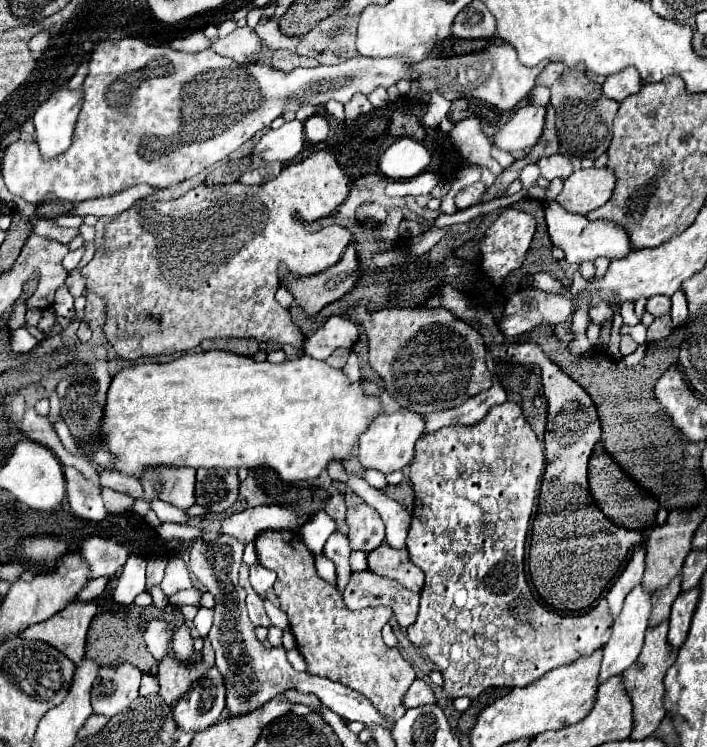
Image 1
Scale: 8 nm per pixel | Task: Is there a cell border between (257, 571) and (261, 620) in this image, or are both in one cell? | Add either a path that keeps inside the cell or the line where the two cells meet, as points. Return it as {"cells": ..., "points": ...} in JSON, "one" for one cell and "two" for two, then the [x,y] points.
{"cells":"two","points":[[251,586],[253,587],[253,590],[258,594],[258,597],[261,597],[261,600],[263,601],[265,608]]}

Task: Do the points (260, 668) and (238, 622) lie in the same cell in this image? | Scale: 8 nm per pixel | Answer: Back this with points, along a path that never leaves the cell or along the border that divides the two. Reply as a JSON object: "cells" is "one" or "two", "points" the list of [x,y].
{"cells":"one","points":[[250,642]]}

